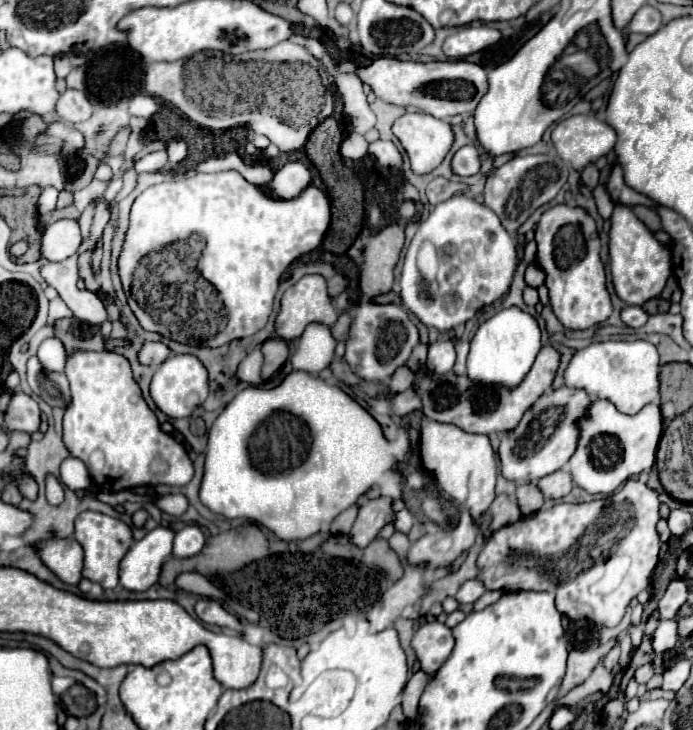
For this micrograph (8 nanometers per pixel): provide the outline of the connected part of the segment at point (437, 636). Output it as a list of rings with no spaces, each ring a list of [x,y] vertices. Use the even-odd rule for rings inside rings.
[[[438,620],[426,622],[416,630],[412,638],[412,648],[416,658],[420,660],[422,670],[432,676],[440,670],[440,666],[454,650],[452,630],[446,624],[440,624]]]

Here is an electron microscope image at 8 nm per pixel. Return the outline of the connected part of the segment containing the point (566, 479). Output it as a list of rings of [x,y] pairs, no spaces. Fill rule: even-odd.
[[[562,468],[562,470],[556,470],[556,472],[540,478],[538,480],[538,488],[542,490],[542,494],[546,498],[560,500],[560,498],[570,494],[570,490],[574,488],[574,480],[572,480],[570,472],[566,468]]]

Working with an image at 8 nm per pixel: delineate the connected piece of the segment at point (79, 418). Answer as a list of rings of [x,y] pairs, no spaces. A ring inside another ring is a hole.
[[[78,350],[68,358],[64,374],[70,382],[70,404],[64,410],[64,446],[70,452],[70,456],[82,460],[88,466],[90,476],[98,484],[98,488],[104,486],[108,490],[118,492],[118,490],[128,490],[134,486],[154,486],[154,484],[184,486],[192,480],[194,468],[184,446],[160,430],[160,424],[154,412],[144,402],[142,392],[132,378],[130,364],[124,356],[116,352],[80,352]],[[94,452],[102,452],[104,464],[100,468],[90,466],[90,456]],[[154,458],[162,458],[168,462],[168,468],[162,476],[152,472]]]

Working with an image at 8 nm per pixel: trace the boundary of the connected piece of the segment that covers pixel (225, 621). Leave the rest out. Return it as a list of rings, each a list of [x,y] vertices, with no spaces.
[[[198,600],[196,606],[196,616],[204,622],[204,624],[218,624],[220,628],[230,628],[230,630],[236,630],[236,632],[242,632],[242,624],[236,616],[232,616],[230,612],[226,612],[216,600]]]

